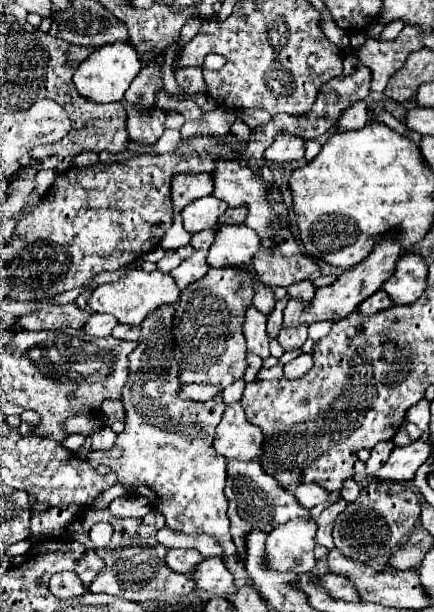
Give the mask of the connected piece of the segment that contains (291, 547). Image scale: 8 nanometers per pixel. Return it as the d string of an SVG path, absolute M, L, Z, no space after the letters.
M341 491L332 492L324 503L316 505L311 509L311 517L309 519L293 519L281 527L277 527L265 541L265 567L269 567L271 571L293 571L297 575L301 573L311 573L311 569L315 567L315 557L313 557L313 547L315 547L315 531L317 531L317 523L315 519L319 517L319 513L327 506L338 501L342 497Z

